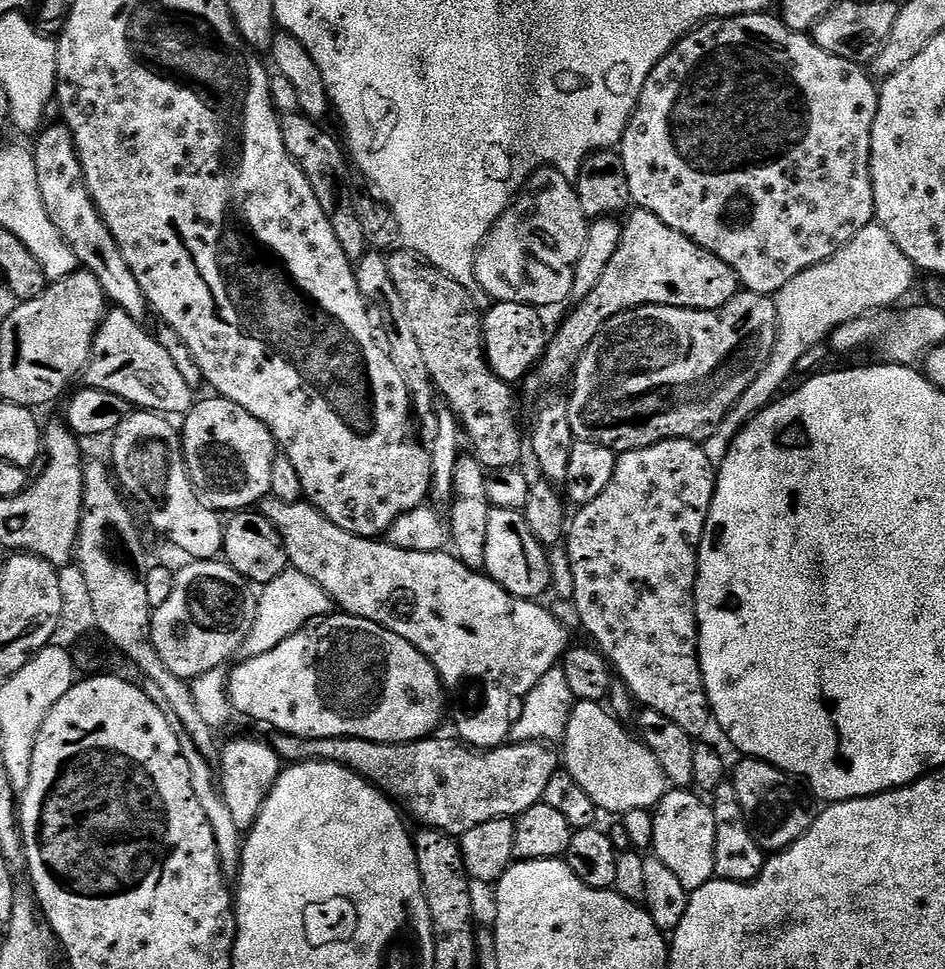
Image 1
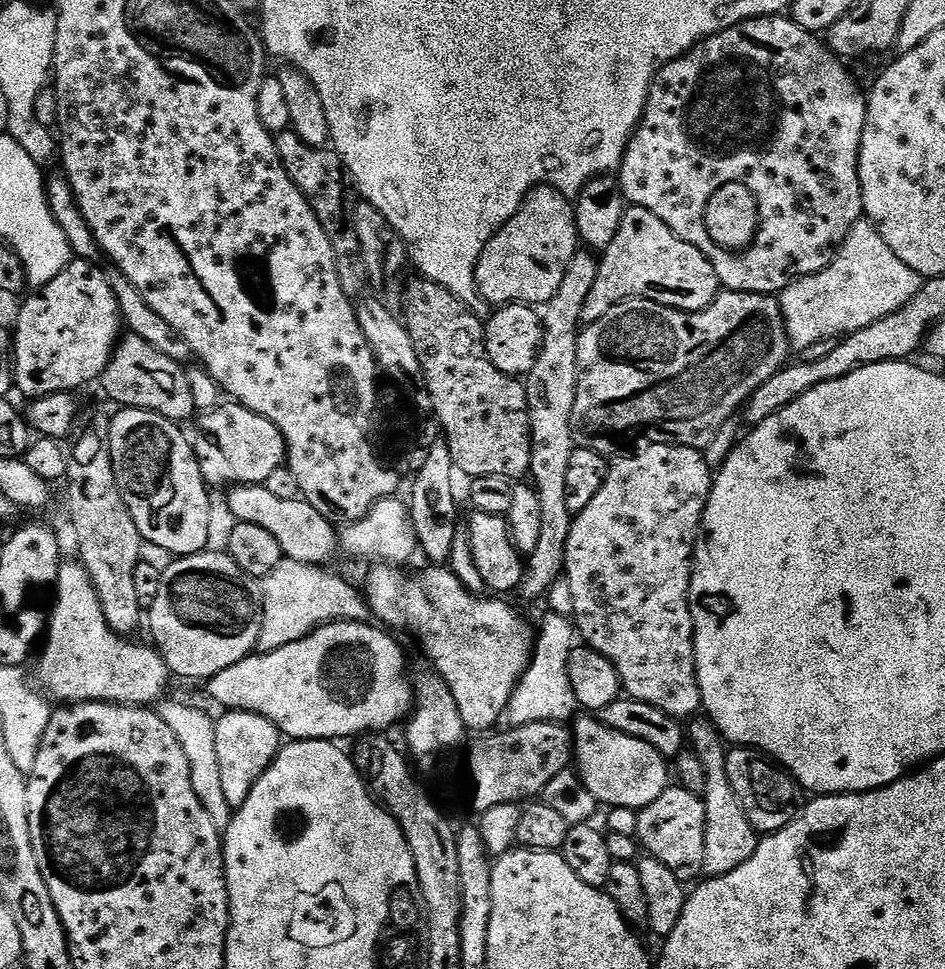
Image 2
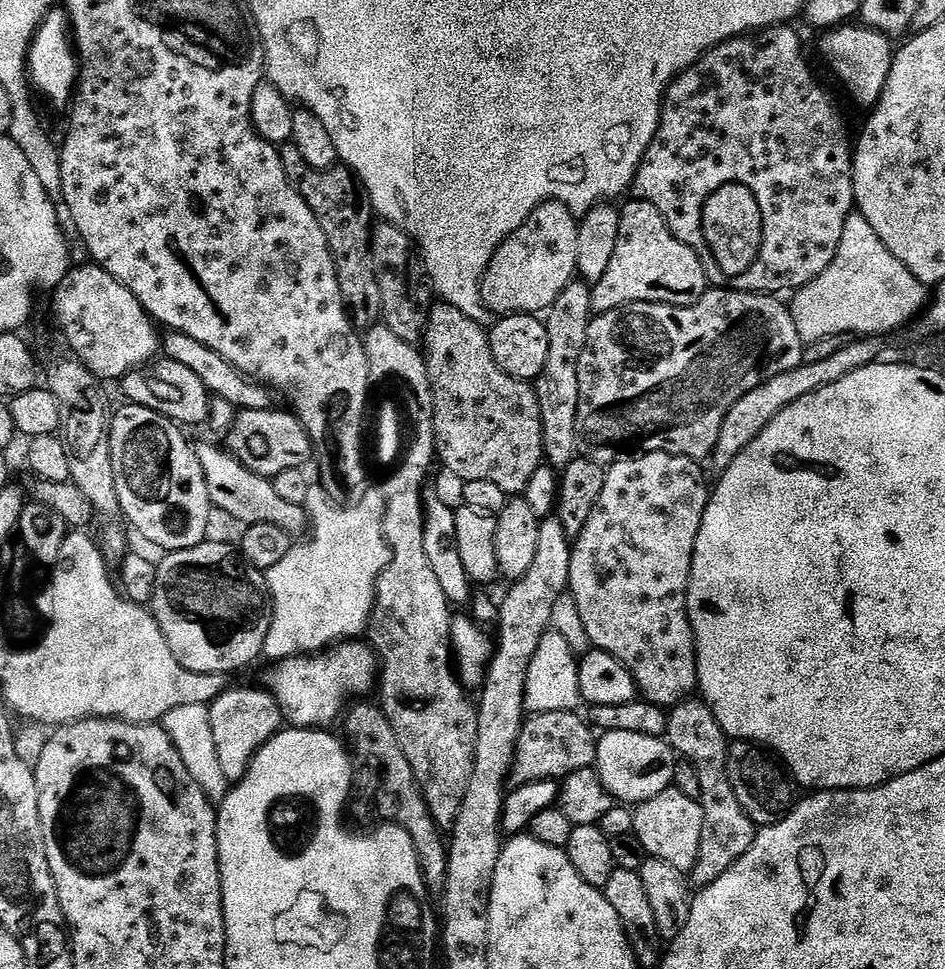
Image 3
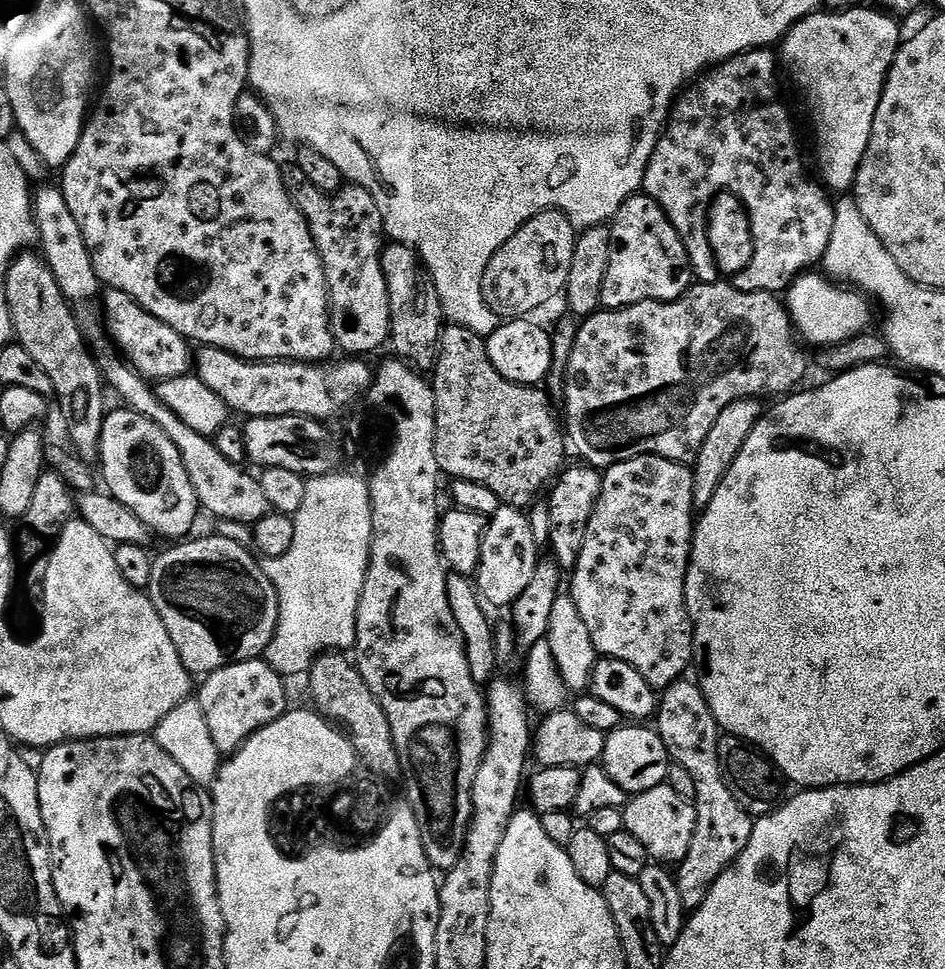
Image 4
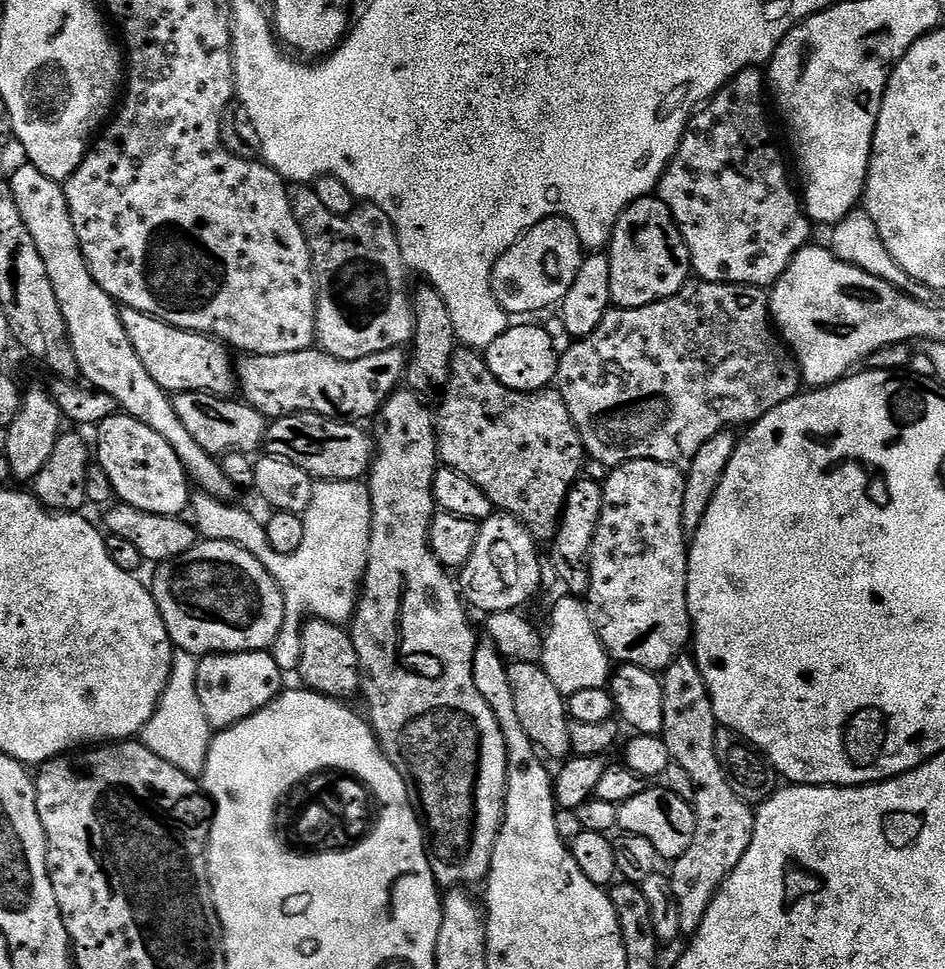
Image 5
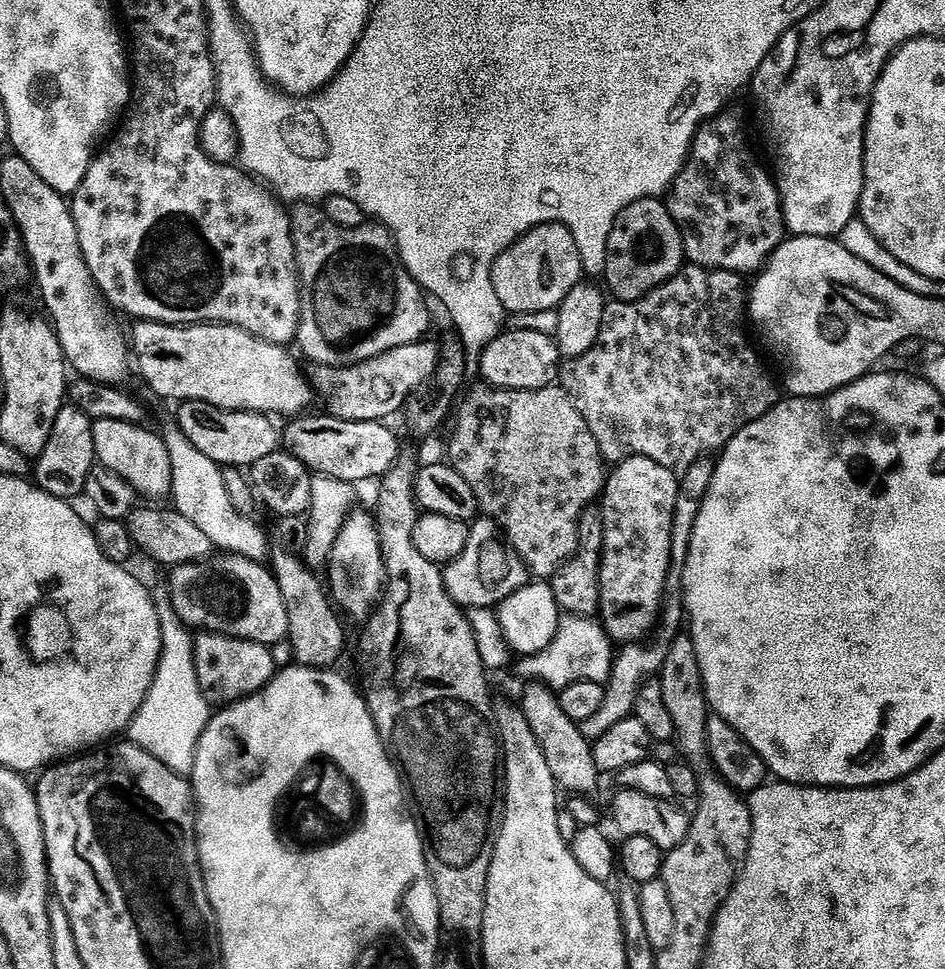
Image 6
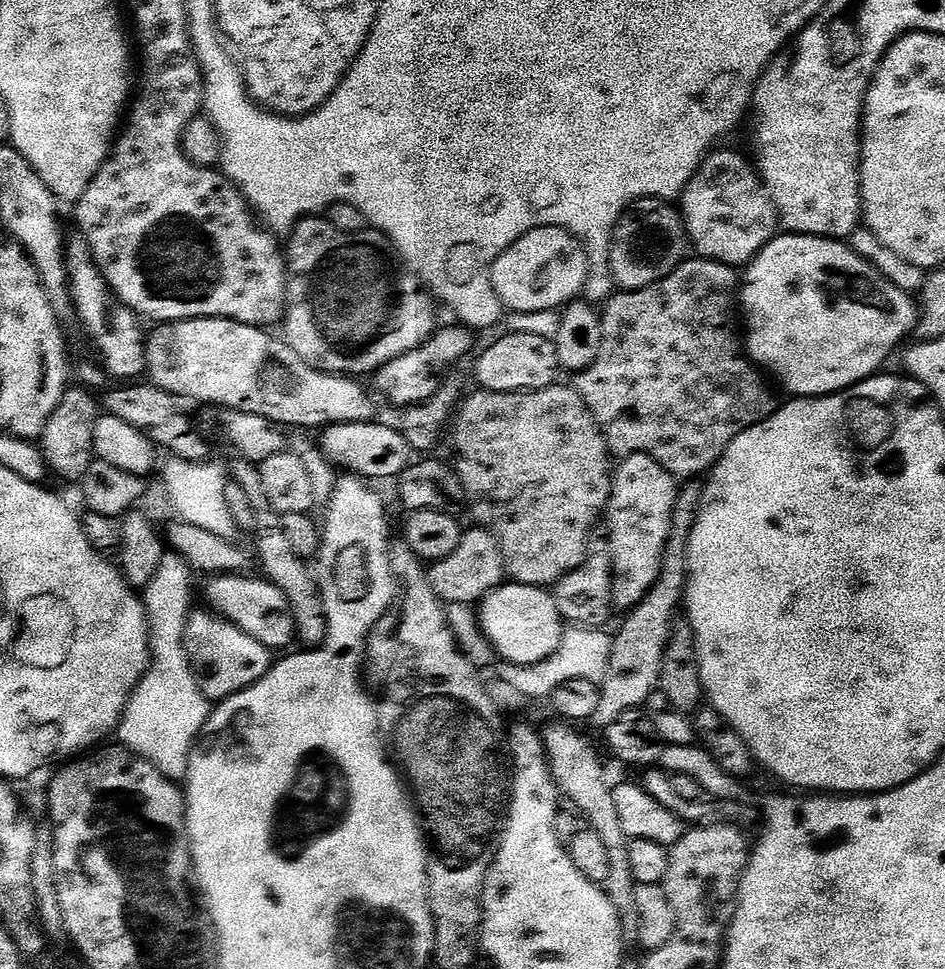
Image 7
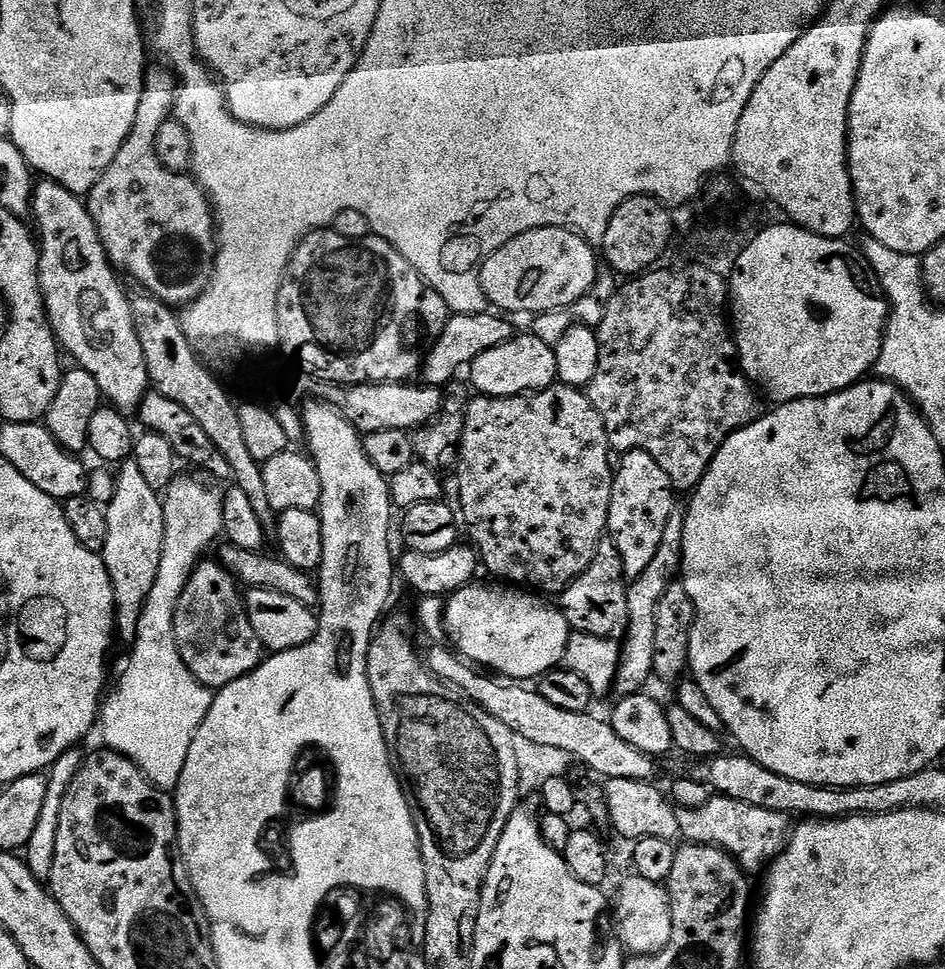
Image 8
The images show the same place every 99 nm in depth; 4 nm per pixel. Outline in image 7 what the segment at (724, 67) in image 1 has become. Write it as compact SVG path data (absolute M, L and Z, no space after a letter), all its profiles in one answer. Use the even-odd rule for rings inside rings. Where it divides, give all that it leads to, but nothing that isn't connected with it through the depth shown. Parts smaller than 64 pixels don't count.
M720 146L709 152L707 158L700 163L694 178L690 178L686 190L680 195L678 211L684 221L687 239L691 247L692 244L696 247L697 257L716 260L720 264L747 266L771 240L776 239L781 227L780 217L776 214L774 202L764 189L764 183L760 181L760 173L756 171L755 163L749 157L747 160L742 153L724 147Z

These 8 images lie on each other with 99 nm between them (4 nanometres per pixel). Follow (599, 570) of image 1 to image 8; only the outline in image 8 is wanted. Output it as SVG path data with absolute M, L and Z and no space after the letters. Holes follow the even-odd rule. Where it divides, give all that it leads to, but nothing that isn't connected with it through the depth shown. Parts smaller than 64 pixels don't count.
M642 450L623 453L614 468L612 478L612 501L608 515L607 539L618 546L618 554L622 554L624 575L629 581L637 580L646 566L654 559L658 545L662 543L662 534L673 513L677 511L677 493L672 486L672 480Z

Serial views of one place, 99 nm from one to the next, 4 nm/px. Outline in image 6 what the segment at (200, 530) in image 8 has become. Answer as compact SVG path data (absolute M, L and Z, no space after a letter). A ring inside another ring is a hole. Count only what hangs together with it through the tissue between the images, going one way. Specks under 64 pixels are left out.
M157 401L154 410L158 420L158 434L163 438L171 460L172 491L170 493L175 511L194 523L194 526L205 532L213 549L229 555L240 555L247 560L263 563L270 554L268 540L263 530L253 517L244 516L236 510L226 492L224 471L206 454L202 454L186 438L178 422L177 407L171 401ZM170 606L160 608L162 626L162 654L154 682L142 702L138 714L126 729L126 736L146 754L154 754L158 762L170 766L182 777L191 773L196 761L196 747L208 728L210 705L198 686L193 633L176 617Z

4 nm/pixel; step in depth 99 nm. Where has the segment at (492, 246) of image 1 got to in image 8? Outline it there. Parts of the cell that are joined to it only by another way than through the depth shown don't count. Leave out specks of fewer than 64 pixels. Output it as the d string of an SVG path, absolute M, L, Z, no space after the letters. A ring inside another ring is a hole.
M539 228L538 230L530 230L526 234L518 234L518 238L514 238L506 246L502 246L502 250L498 250L484 263L482 266L482 274L480 275L480 285L484 293L488 296L489 305L504 314L512 314L508 312L556 312L559 308L560 311L566 310L571 304L578 302L583 296L587 296L591 292L592 287L595 286L596 275L598 273L596 256L598 260L597 249L589 244L588 241L581 238L577 232L571 232L565 228Z

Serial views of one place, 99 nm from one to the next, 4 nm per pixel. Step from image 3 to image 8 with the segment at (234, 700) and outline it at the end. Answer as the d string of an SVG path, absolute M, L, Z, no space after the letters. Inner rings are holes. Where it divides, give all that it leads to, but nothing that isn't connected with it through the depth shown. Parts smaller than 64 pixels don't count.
M201 559L192 570L192 576L186 582L186 590L182 590L182 598L178 598L178 606L174 610L174 638L178 646L178 654L182 662L202 682L202 686L213 690L225 688L230 682L253 672L262 662L262 645L258 634L254 634L254 626L250 626L245 597L236 583L236 579L215 559Z

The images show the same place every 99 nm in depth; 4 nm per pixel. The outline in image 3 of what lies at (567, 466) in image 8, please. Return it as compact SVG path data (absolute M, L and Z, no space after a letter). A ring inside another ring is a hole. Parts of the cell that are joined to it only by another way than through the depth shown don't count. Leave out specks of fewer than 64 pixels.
M443 302L433 303L428 311L428 324L422 341L424 360L428 364L428 377L434 402L434 438L439 463L453 472L460 482L494 482L509 494L520 494L545 463L542 416L538 410L535 387L527 380L507 376L494 362L485 325L466 318L462 310Z

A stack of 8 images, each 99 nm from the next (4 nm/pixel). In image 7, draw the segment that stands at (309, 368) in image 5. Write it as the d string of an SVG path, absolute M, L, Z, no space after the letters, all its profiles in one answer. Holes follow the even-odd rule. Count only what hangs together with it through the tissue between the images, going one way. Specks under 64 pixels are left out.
M463 326L455 327L441 327L433 332L432 337L422 346L386 362L374 374L377 388L375 391L381 397L384 395L390 403L400 404L399 406L420 404L426 398L430 398L434 390L438 390L445 377L451 373L448 371L472 348L473 333Z

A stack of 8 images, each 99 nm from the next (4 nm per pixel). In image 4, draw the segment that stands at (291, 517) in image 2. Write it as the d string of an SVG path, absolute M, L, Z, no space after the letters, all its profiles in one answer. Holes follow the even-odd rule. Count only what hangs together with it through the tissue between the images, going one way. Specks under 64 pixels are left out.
M119 355L100 356L98 360L100 375L104 377L105 385L112 388L121 396L123 403L131 408L133 412L150 418L178 446L178 454L182 454L182 462L186 462L186 474L190 474L190 482L194 486L194 494L198 498L201 509L205 513L217 516L217 521L232 521L245 525L254 525L269 512L266 494L262 494L262 486L255 475L244 472L241 465L234 462L226 462L222 454L218 454L215 443L209 437L198 434L198 430L190 430L186 422L182 422L156 396L153 385L145 380L139 372L133 370L131 364L125 362Z

